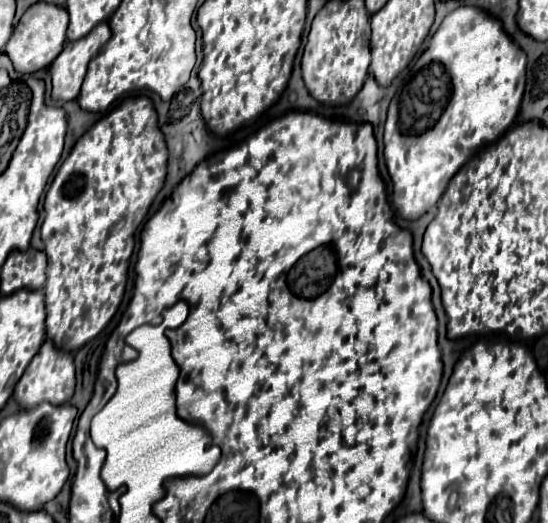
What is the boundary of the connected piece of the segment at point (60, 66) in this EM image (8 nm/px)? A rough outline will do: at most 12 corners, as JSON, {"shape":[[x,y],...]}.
{"shape":[[100,22],[52,62],[52,100],[76,100],[90,58],[110,40]]}

